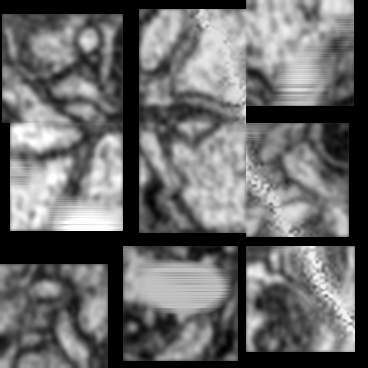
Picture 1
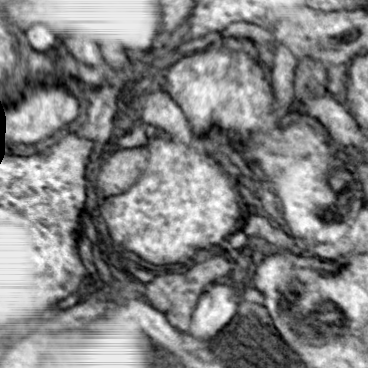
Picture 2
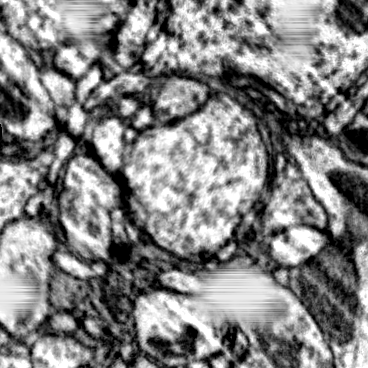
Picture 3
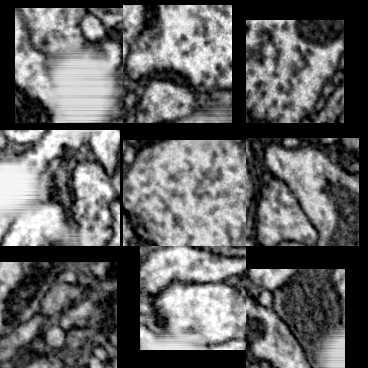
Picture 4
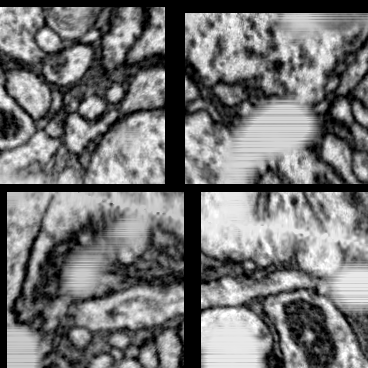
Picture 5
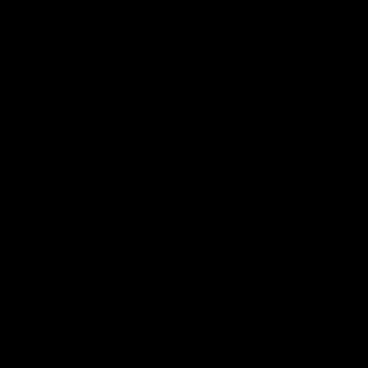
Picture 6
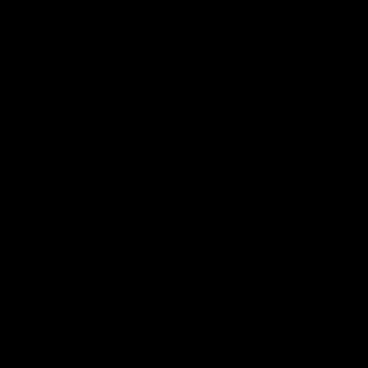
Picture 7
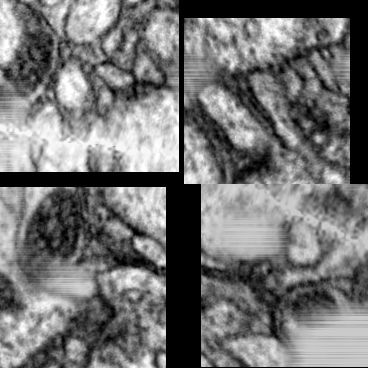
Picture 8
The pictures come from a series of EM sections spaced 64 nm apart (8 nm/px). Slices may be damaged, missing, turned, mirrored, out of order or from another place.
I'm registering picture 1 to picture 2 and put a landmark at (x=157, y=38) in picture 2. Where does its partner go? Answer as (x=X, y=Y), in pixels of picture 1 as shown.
(x=71, y=123)

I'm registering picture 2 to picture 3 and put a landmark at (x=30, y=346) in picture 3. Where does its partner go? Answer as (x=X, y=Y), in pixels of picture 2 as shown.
(x=367, y=53)

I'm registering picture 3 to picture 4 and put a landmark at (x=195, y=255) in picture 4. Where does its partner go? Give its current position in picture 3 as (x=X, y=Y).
(x=177, y=277)

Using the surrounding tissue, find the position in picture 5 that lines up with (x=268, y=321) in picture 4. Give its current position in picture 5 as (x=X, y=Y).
(x=321, y=309)

